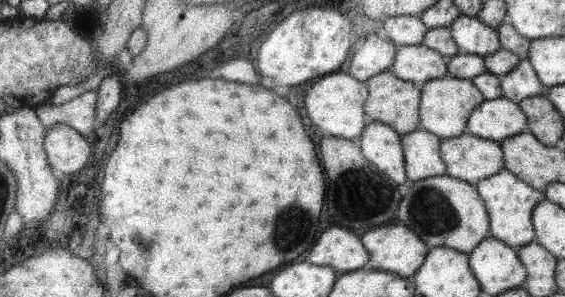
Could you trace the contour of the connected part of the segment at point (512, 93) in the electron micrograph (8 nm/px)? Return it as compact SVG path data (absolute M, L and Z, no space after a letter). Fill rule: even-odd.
M521 59L517 67L502 75L499 83L503 98L518 103L531 96L547 95L548 87L537 78L528 59Z

